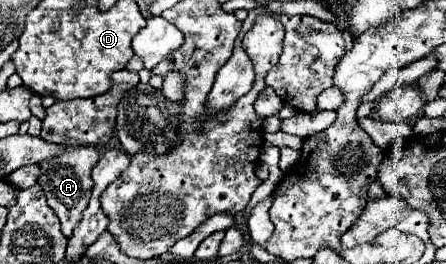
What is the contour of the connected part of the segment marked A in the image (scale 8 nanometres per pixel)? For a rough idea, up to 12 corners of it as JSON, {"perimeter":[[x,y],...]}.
{"perimeter":[[94,146],[40,162],[38,184],[60,228],[76,228],[92,196]]}

